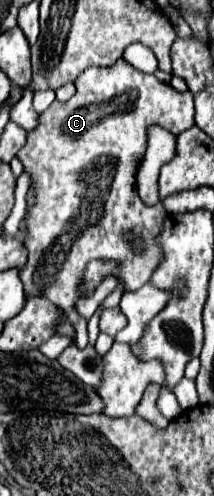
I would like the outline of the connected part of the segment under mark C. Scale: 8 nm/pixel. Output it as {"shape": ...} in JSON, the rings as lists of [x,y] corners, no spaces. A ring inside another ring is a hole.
{"shape":[[[123,58],[109,68],[85,70],[75,80],[75,88],[77,92],[71,100],[55,100],[39,114],[39,124],[27,132],[27,142],[17,152],[23,170],[31,178],[31,190],[35,192],[35,204],[27,208],[25,216],[27,228],[19,234],[19,240],[27,248],[27,264],[19,268],[19,276],[27,296],[43,296],[67,312],[67,318],[75,328],[75,344],[77,348],[85,348],[87,322],[73,308],[79,298],[75,286],[81,282],[85,264],[93,258],[115,260],[119,264],[115,274],[125,282],[125,290],[137,290],[149,280],[153,266],[157,266],[157,258],[161,258],[161,250],[153,246],[153,234],[161,230],[167,212],[161,202],[145,206],[133,188],[133,170],[137,170],[137,162],[145,156],[147,148],[147,126],[159,124],[165,130],[179,134],[195,126],[195,108],[189,92],[177,92],[173,86],[159,82],[153,74],[129,66]],[[135,244],[143,244],[143,250],[133,254]]]}

